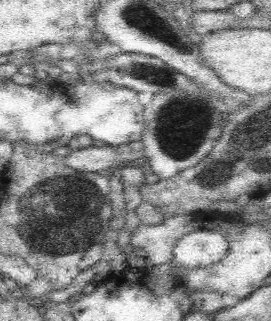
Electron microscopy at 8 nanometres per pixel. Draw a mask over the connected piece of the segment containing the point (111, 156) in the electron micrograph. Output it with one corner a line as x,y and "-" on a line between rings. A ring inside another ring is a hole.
111,146
75,147
63,160
67,166
77,171
107,174
111,173
109,169
116,169
122,163
117,153
119,150

